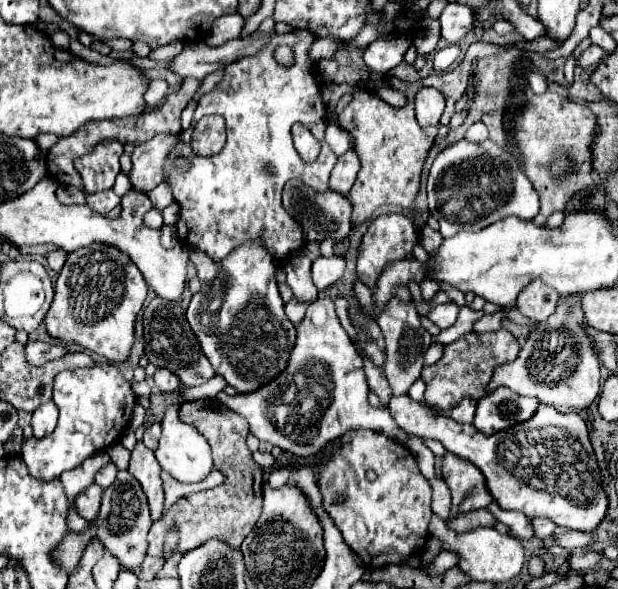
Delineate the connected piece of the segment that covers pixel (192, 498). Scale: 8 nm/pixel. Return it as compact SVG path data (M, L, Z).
M200 399L200 401L182 403L180 419L184 423L194 425L208 439L212 447L212 455L214 455L214 467L226 475L226 483L220 487L198 491L184 499L178 499L164 519L152 523L148 531L148 553L146 555L160 557L166 531L172 525L180 527L178 553L192 551L210 539L220 539L228 543L230 549L238 549L242 541L246 539L246 535L254 529L260 517L260 511L262 511L262 469L252 461L252 453L246 447L248 421L220 407L216 399Z

